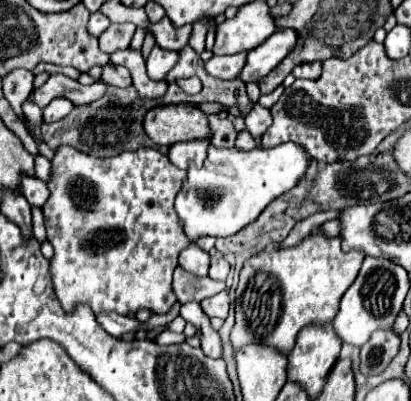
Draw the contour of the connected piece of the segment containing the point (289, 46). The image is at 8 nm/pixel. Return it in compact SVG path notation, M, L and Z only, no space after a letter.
M278 29L272 33L262 45L248 51L248 61L240 73L240 79L244 83L250 83L266 77L296 47L296 41L296 29Z

